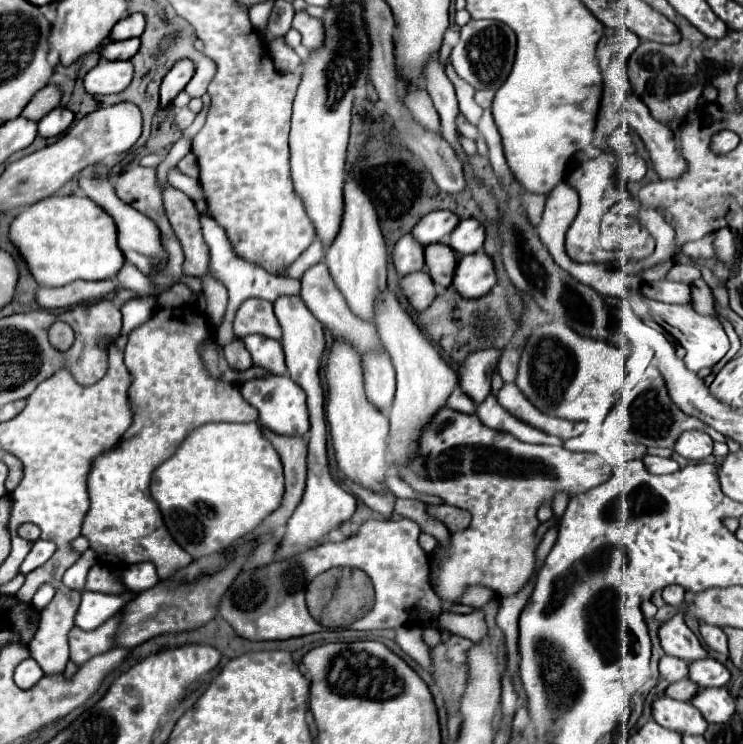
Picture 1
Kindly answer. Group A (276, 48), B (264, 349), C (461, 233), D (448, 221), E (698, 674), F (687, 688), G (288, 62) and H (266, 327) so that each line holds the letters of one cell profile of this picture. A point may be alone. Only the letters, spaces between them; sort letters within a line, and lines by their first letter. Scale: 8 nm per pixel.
A G
B
C
D
E
F
H

